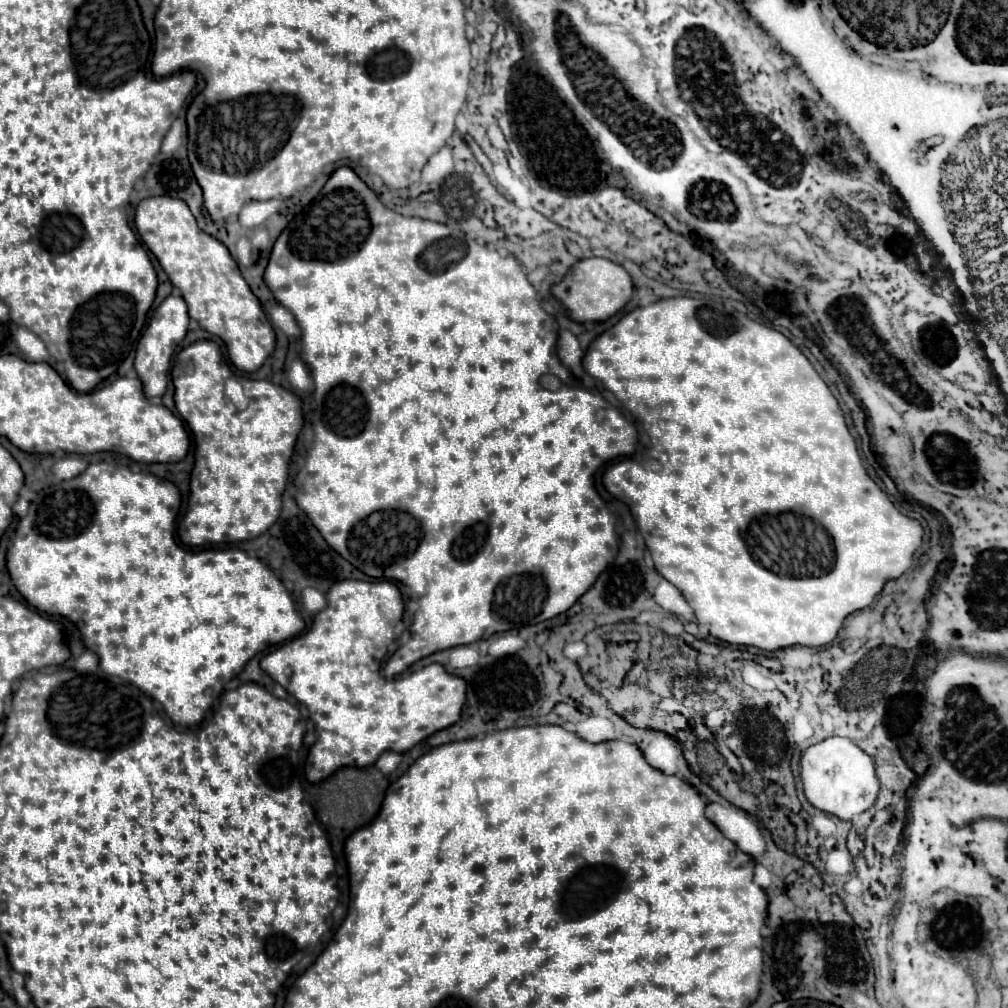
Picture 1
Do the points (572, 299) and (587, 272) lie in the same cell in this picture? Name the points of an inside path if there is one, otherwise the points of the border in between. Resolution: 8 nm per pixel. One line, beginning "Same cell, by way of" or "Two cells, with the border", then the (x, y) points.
Same cell, by way of (583, 286)

